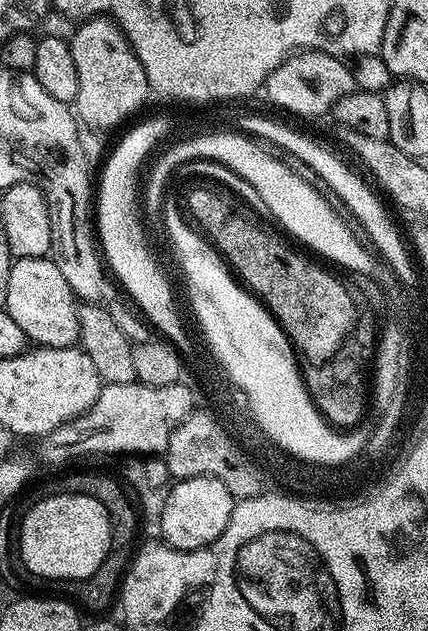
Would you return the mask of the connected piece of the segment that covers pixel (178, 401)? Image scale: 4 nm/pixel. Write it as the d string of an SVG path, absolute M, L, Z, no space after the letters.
M133 382L130 384L104 384L101 387L96 404L90 406L88 412L76 416L70 422L58 426L49 432L43 441L44 448L52 460L68 460L71 456L84 456L87 452L144 452L140 454L160 454L165 451L170 442L170 434L183 422L187 416L192 415L192 392L184 385L177 382L170 386L150 386Z

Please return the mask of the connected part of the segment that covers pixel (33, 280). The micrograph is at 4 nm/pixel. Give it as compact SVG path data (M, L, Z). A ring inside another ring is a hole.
M39 256L11 261L6 282L6 298L2 304L10 318L14 318L18 326L22 326L33 345L41 348L73 347L80 339L77 303L78 298L70 290L70 282L62 278L62 270L58 270L55 260Z

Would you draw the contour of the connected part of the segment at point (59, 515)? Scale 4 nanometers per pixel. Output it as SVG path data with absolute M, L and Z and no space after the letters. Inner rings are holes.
M62 494L37 500L20 521L18 560L28 572L44 580L84 580L112 549L112 520L107 510L89 496Z

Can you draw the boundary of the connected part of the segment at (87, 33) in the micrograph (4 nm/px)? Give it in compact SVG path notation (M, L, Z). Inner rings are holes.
M101 14L85 19L81 24L84 25L70 36L74 67L78 69L74 112L96 128L112 128L143 106L150 93L146 70L115 20Z

